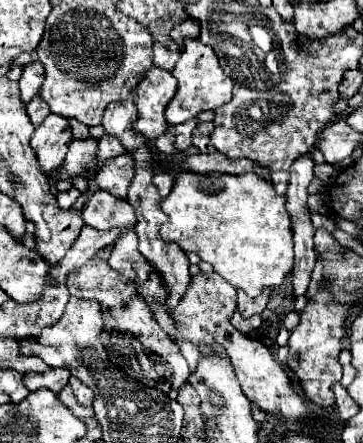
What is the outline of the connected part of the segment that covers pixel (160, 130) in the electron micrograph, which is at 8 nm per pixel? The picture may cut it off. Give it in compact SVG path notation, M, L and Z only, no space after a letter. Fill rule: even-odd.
M151 66L137 86L135 104L139 108L139 118L135 122L135 130L145 134L149 140L155 140L159 134L165 134L165 106L175 96L177 80L171 72Z

